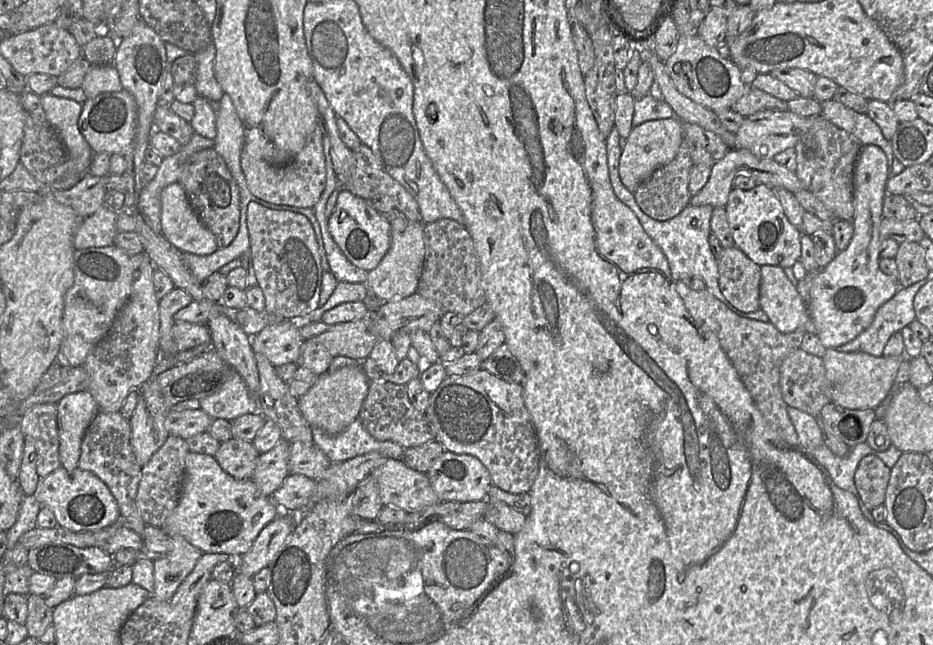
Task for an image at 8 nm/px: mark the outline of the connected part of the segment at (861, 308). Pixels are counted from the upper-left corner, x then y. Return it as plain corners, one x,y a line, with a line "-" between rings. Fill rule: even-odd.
876,145
863,146
853,176
853,237
848,247
837,252
832,261
818,273
806,304
814,333
826,349
842,346
866,330
877,310
900,287
897,280
888,277
879,268
880,224
888,179
888,161
883,150

